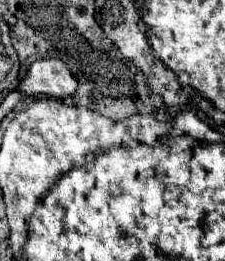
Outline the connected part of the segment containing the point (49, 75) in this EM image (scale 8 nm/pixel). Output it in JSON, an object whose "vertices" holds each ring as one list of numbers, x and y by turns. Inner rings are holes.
{"vertices":[[37,59,31,63,19,91,27,97,45,95,63,99,77,91,77,79,61,59]]}

